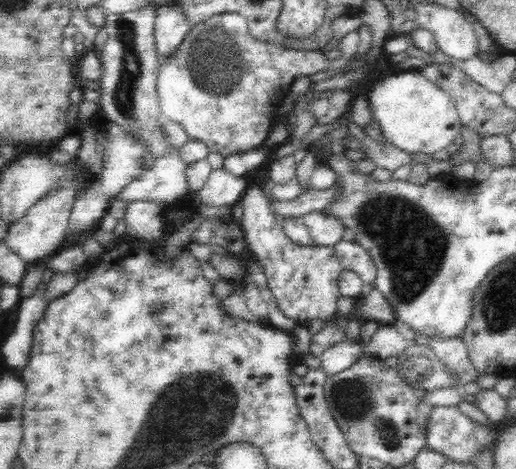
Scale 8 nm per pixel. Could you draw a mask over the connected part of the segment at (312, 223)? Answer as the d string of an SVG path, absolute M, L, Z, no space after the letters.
M312 212L301 217L306 224L308 233L316 246L333 247L342 241L345 227L333 215Z

